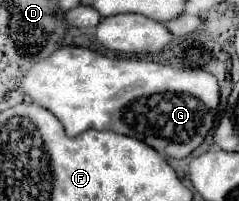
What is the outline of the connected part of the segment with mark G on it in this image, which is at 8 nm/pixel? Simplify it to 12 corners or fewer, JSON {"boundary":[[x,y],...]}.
{"boundary":[[65,46],[23,90],[67,136],[89,128],[187,158],[219,82]]}

